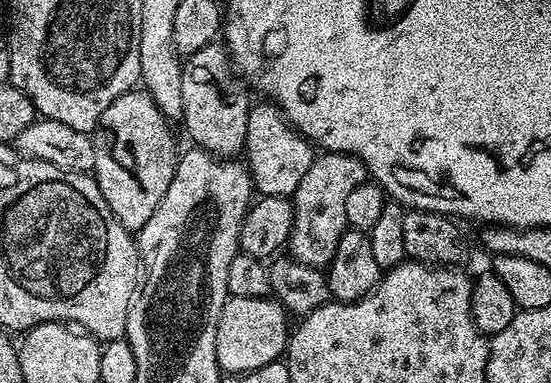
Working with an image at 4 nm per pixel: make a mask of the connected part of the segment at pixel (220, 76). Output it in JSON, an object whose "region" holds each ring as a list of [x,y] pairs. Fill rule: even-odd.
{"region":[[[219,41],[209,46],[197,45],[195,49],[182,62],[182,125],[199,149],[215,154],[221,160],[235,159],[243,151],[246,140],[249,91],[238,77],[232,57]]]}

